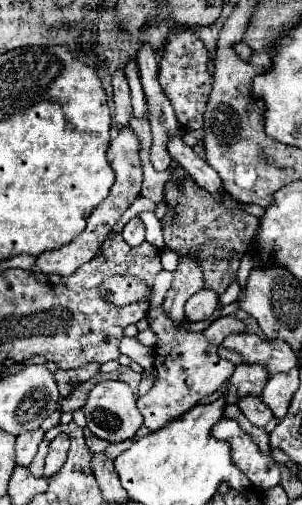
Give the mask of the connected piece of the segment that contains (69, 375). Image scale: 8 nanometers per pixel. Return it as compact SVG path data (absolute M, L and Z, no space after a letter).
M87 363L87 365L81 365L79 369L55 371L53 377L55 377L55 383L59 387L61 397L67 397L69 393L73 393L75 385L79 385L81 381L87 381L87 379L95 377L99 371L101 371L101 365L99 363Z

